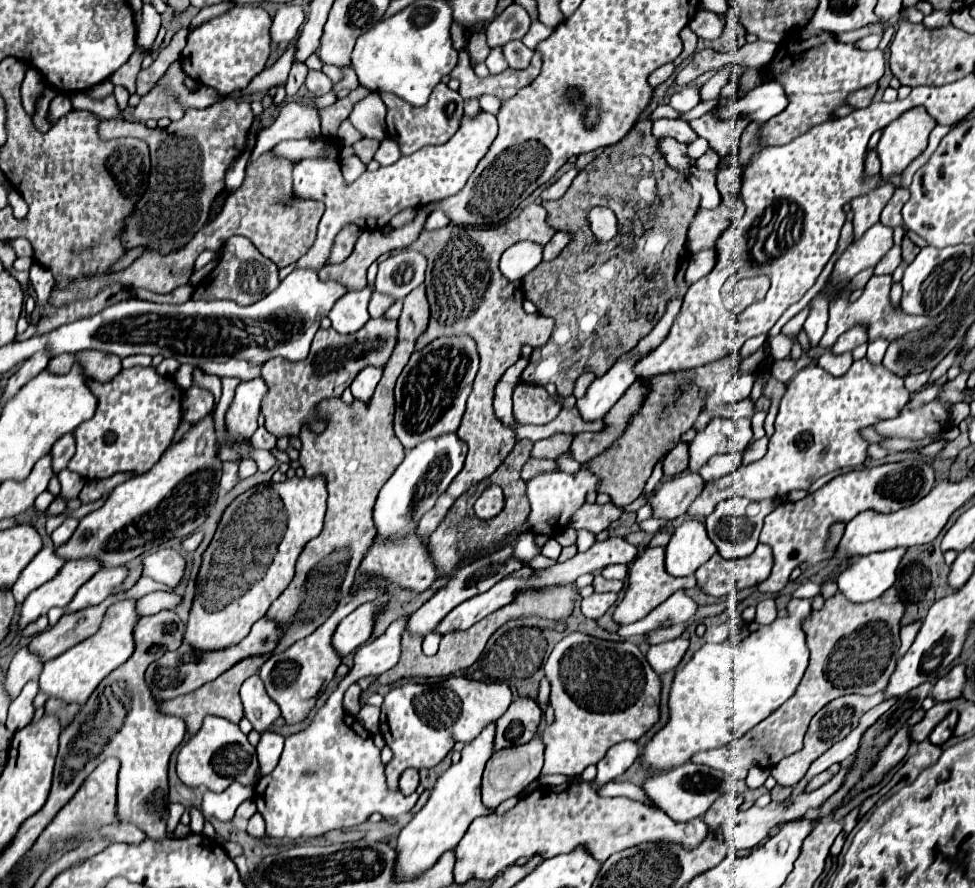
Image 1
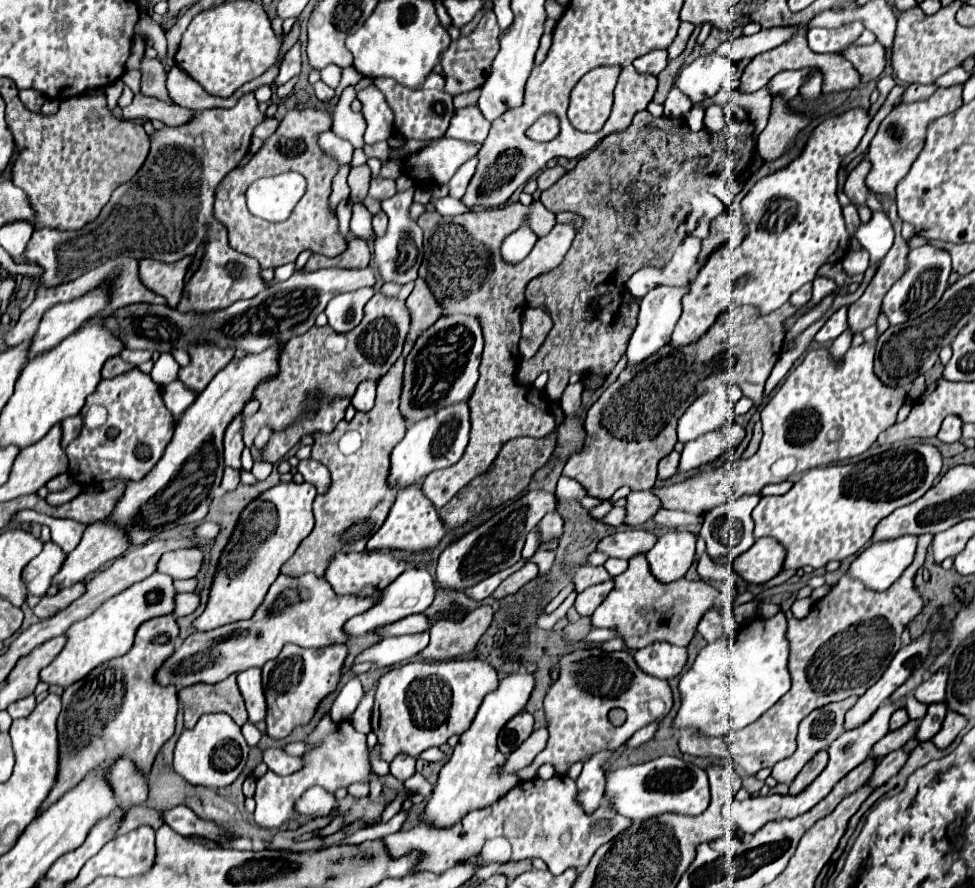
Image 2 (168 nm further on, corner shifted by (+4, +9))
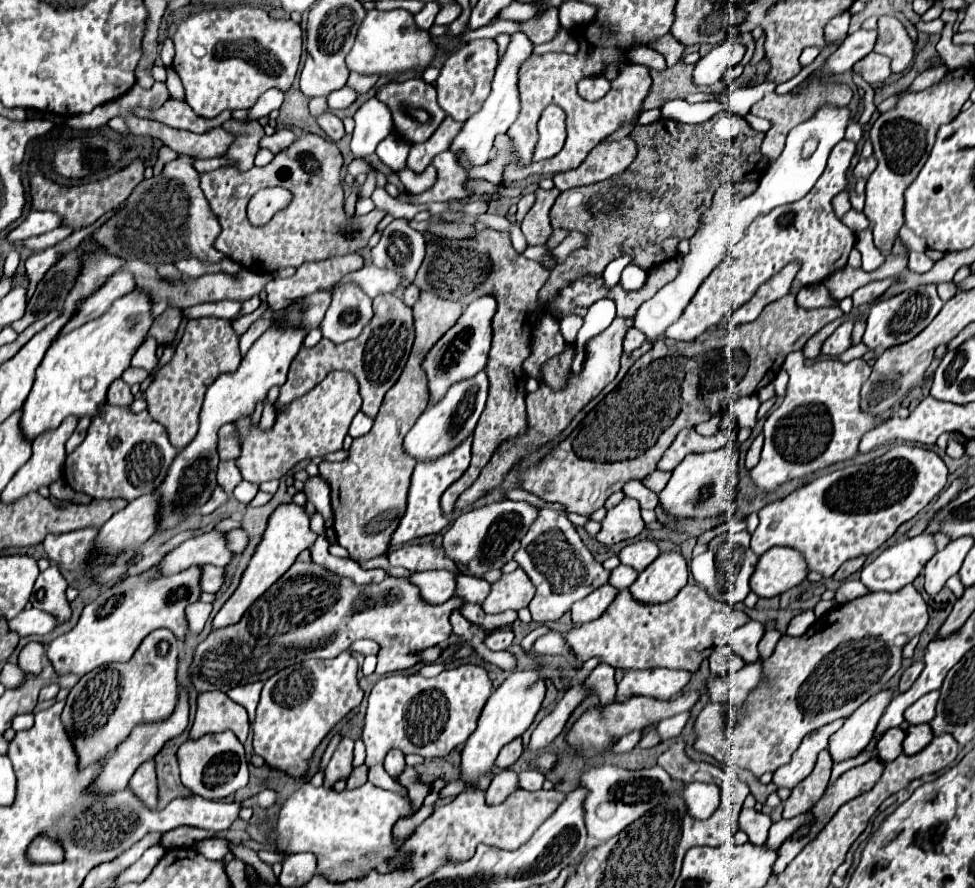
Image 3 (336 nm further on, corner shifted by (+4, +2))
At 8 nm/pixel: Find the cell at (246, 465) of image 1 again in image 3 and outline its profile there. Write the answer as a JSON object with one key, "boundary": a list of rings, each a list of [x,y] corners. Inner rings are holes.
{"boundary":[[[266,399],[263,401],[263,412],[259,422],[259,428],[264,428],[263,430],[269,430],[275,422],[275,409],[273,404],[268,403]]]}

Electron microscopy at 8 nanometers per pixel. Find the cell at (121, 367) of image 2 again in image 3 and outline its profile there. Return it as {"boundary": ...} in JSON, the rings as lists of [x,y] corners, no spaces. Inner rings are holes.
{"boundary":[[[116,379],[108,389],[108,403],[112,405],[130,405],[132,399],[134,397],[130,393],[130,385],[124,383],[124,379]]]}

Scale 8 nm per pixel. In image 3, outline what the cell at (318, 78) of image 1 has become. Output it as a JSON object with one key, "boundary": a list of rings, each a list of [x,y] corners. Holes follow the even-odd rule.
{"boundary":[[[330,109],[324,111],[322,115],[316,117],[316,123],[326,131],[326,135],[332,139],[332,141],[338,141],[344,137],[344,125],[342,125],[342,119],[338,119]]]}

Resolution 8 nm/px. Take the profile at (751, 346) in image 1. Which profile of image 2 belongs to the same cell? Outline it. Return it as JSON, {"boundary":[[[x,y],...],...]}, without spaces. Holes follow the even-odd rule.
{"boundary":[[[808,282],[808,284],[804,284],[800,290],[796,290],[796,292],[790,296],[790,302],[792,302],[794,306],[802,306],[802,304],[806,304],[810,298],[812,298],[812,284]]]}

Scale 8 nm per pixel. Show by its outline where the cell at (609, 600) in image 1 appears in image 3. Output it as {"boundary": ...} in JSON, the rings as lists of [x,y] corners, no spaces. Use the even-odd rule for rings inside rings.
{"boundary":[[[606,583],[600,589],[596,589],[594,593],[590,593],[586,599],[576,601],[572,605],[572,621],[574,621],[574,625],[582,625],[582,623],[598,619],[606,611],[606,607],[612,603],[616,593],[618,593],[618,589],[612,587],[610,583]]]}

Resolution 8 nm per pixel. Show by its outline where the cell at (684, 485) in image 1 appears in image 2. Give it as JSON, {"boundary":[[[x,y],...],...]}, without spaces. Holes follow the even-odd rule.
{"boundary":[[[630,492],[626,496],[626,518],[624,524],[628,526],[640,526],[644,524],[648,518],[652,518],[658,508],[660,508],[660,500],[656,500],[656,496],[652,496],[652,492]]]}

